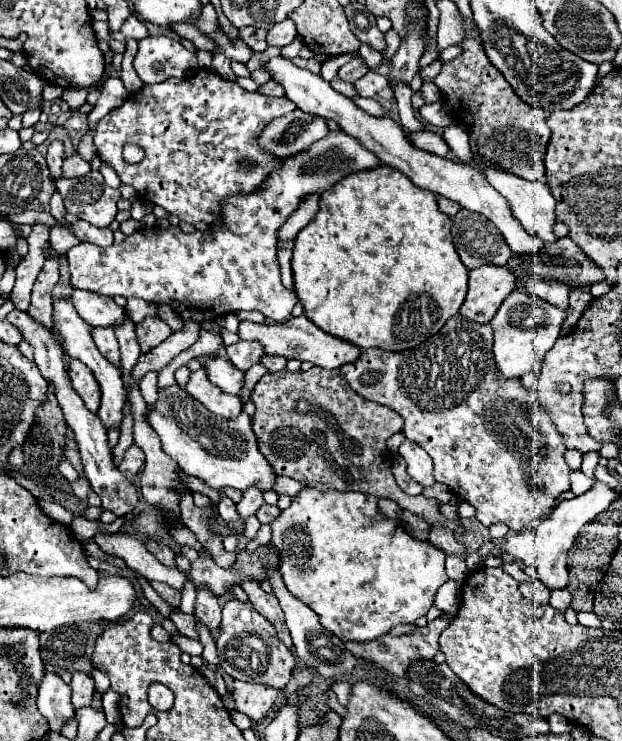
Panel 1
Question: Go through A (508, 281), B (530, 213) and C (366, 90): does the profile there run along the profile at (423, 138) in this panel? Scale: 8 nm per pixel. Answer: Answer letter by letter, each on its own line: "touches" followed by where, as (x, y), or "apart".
A: apart
B: apart
C: apart

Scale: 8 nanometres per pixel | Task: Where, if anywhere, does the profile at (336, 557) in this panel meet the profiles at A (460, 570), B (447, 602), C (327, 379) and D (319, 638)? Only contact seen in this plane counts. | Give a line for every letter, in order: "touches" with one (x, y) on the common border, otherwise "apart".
A: touches (445, 568)
B: touches (438, 590)
C: touches (342, 491)
D: touches (310, 608)

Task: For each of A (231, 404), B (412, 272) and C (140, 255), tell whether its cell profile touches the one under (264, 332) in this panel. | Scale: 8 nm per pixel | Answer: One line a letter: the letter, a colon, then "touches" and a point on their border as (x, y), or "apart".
A: apart
B: touches (330, 333)
C: touches (284, 320)

